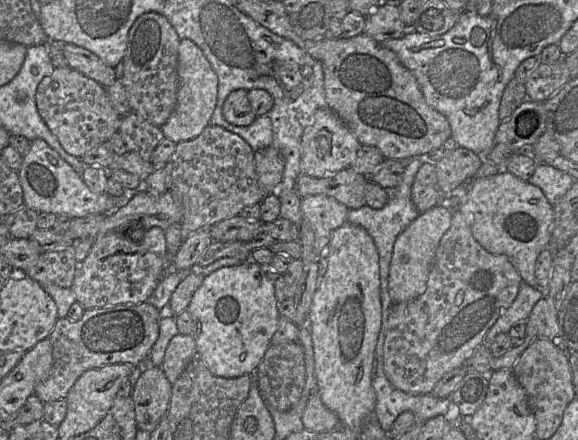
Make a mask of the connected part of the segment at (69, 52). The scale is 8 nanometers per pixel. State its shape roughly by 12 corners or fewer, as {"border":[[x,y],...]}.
{"border":[[64,43],[69,67],[105,88],[117,79],[113,67],[83,47]]}

